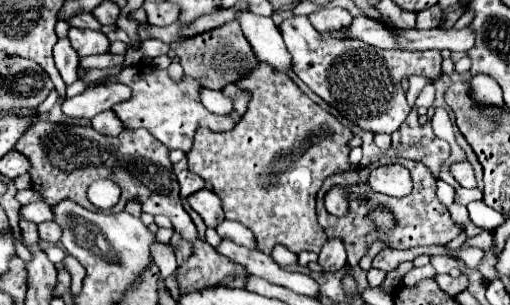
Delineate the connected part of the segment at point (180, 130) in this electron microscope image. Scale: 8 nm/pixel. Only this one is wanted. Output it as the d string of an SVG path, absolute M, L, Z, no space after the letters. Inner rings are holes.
M138 62L134 66L124 66L118 74L112 74L106 78L106 82L122 82L132 90L132 98L116 104L112 110L114 114L122 120L126 130L136 130L136 128L146 128L156 140L160 140L168 150L180 148L182 152L188 152L194 140L194 132L198 128L210 128L214 132L226 132L234 128L234 120L230 116L216 116L208 112L198 96L200 84L184 76L180 84L170 80L166 70L152 68L150 64Z

